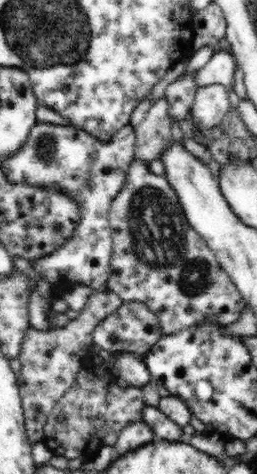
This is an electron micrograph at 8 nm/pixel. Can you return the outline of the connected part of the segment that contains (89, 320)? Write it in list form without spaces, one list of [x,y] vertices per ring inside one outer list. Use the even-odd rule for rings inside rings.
[[[104,288],[95,290],[79,310],[79,315],[61,328],[52,327],[49,330],[38,330],[29,326],[18,359],[22,365],[19,376],[20,398],[24,410],[24,423],[31,444],[43,440],[46,421],[55,403],[72,387],[77,373],[82,369],[82,359],[89,353],[93,343],[93,329],[111,313],[114,313],[123,299],[114,292]]]

